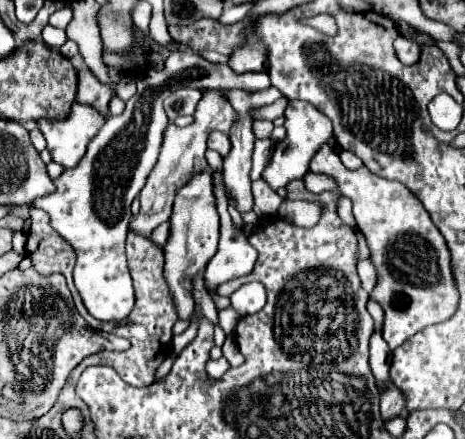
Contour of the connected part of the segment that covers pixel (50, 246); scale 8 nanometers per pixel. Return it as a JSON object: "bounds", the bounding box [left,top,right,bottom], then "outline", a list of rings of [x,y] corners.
{"bounds":[27,208,99,329],"outline":[[[31,208],[31,230],[27,238],[27,254],[33,260],[33,266],[39,274],[53,274],[61,272],[67,278],[67,284],[71,288],[71,294],[75,298],[75,306],[81,312],[81,316],[92,328],[99,329],[99,320],[92,317],[82,302],[75,284],[73,284],[73,268],[75,268],[75,250],[71,244],[55,230],[51,230],[47,214],[43,214],[39,208]]]}

